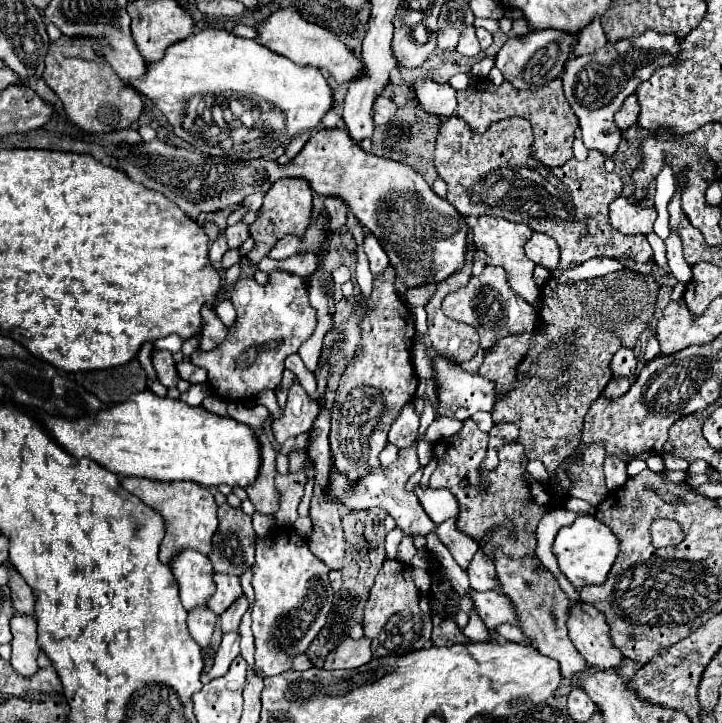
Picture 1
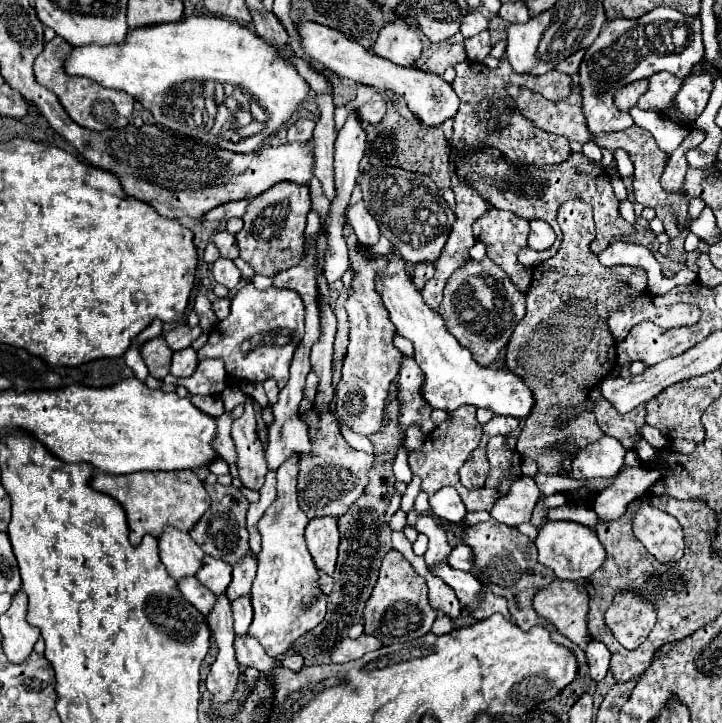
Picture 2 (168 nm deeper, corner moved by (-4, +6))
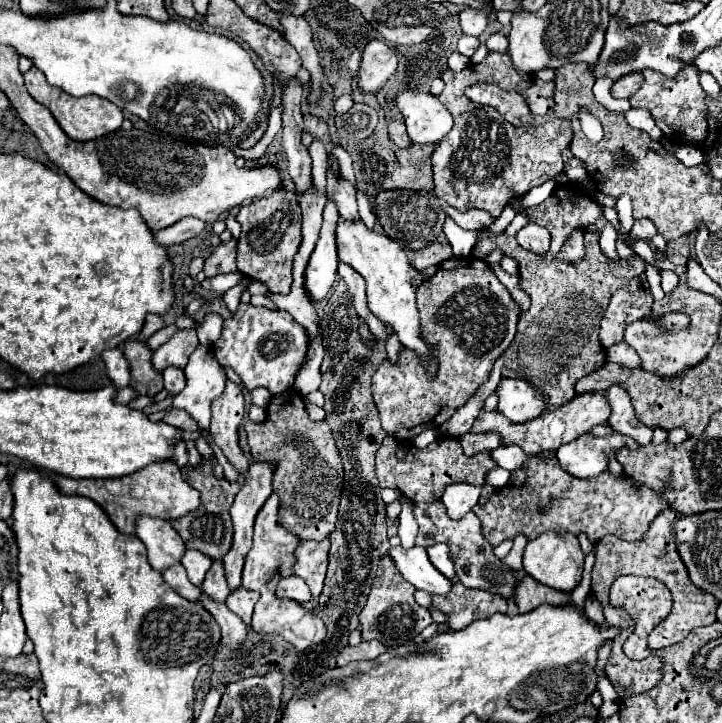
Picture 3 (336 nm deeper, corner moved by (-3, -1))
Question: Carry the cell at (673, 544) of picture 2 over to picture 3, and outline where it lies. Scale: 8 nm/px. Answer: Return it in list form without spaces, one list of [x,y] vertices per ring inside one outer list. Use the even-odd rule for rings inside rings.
[[[533,458],[521,470],[513,472],[513,478],[505,488],[495,490],[495,494],[487,500],[485,508],[481,504],[477,504],[473,508],[473,512],[479,516],[479,520],[483,524],[485,538],[493,546],[499,546],[505,538],[513,540],[519,532],[523,532],[529,540],[537,538],[543,532],[557,532],[557,534],[585,532],[591,542],[597,542],[607,534],[615,534],[627,542],[641,542],[649,530],[649,524],[663,508],[667,508],[667,502],[663,498],[659,498],[649,486],[643,486],[627,476],[615,478],[611,472],[603,472],[601,476],[597,476],[593,480],[579,480],[579,478],[567,474],[559,466],[559,462],[555,462],[555,458],[545,460],[545,462]]]

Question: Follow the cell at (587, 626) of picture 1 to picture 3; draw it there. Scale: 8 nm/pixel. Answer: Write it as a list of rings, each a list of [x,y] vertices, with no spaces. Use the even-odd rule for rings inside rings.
[[[525,576],[525,578],[521,578],[521,582],[517,586],[515,602],[517,602],[519,612],[531,612],[531,610],[539,608],[541,604],[551,604],[551,606],[571,604],[571,598],[567,592],[547,588],[541,582],[535,582],[535,578]]]

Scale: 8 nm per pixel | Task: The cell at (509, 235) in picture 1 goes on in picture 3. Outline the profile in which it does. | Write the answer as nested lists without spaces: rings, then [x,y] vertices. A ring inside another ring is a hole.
[[[447,206],[445,212],[457,222],[457,226],[461,226],[463,230],[483,230],[487,226],[491,226],[495,222],[495,218],[491,218],[491,214],[483,212],[483,210],[467,210],[467,212],[457,212],[455,208]]]

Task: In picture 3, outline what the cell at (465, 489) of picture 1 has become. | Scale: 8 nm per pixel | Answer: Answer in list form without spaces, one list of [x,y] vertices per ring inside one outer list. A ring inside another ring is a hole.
[[[387,436],[377,450],[377,478],[381,488],[395,488],[411,502],[433,502],[443,496],[445,486],[455,482],[471,482],[477,486],[485,484],[487,472],[497,468],[497,462],[491,458],[491,450],[479,452],[475,456],[465,456],[463,448],[459,446],[459,438],[453,436],[441,436],[435,442],[431,442],[427,448],[415,448],[407,446],[405,460],[395,458],[397,440]]]

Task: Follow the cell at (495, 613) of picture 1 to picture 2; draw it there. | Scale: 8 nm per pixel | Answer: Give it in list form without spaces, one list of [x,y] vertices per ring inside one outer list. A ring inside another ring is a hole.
[[[438,563],[438,565],[432,565],[428,567],[428,571],[436,577],[440,577],[458,597],[458,601],[462,605],[470,605],[470,607],[478,607],[480,599],[478,599],[478,593],[482,589],[480,581],[472,575],[472,573],[466,573],[466,571],[456,571],[452,567],[448,567],[448,563]]]

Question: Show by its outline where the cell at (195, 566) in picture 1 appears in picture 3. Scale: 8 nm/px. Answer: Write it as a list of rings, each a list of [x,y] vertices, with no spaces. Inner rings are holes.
[[[139,518],[137,538],[147,546],[149,564],[157,572],[167,570],[167,566],[181,564],[181,558],[187,550],[177,530],[159,518]]]

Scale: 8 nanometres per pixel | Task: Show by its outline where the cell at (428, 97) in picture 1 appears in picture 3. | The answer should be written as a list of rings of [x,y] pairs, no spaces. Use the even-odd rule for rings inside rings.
[[[405,88],[397,94],[395,102],[405,118],[411,142],[437,144],[453,128],[451,112],[429,92]]]

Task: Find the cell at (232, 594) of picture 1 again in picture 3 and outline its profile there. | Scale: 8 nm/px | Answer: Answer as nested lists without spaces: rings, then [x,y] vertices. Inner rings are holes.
[[[187,550],[183,556],[183,566],[187,570],[187,576],[195,586],[203,584],[203,578],[205,578],[207,570],[211,568],[211,564],[213,564],[213,560],[199,554],[199,550]]]

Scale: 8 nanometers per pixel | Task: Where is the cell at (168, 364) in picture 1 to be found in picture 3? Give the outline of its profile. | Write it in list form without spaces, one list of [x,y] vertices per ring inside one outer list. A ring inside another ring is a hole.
[[[127,340],[123,344],[123,354],[131,366],[131,386],[137,388],[141,394],[155,396],[163,390],[163,376],[161,372],[153,370],[151,366],[151,348],[139,340]]]

